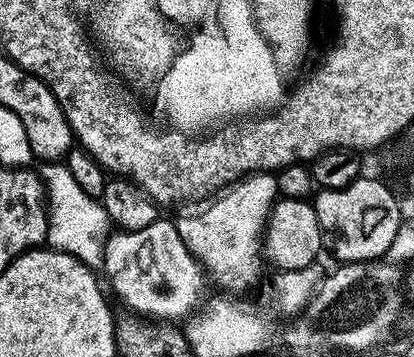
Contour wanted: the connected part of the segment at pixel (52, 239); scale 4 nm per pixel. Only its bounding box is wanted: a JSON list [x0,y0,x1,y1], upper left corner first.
[42,162,110,269]

